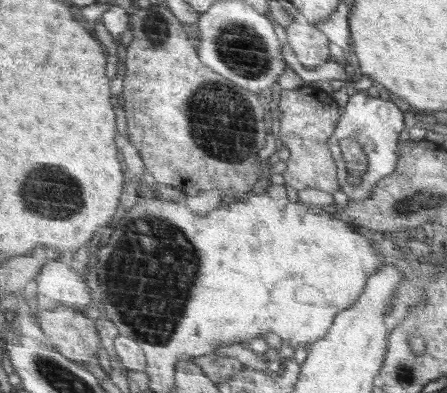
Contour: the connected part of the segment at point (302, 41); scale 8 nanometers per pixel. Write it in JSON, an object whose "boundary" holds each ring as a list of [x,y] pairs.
{"boundary":[[[298,20],[287,26],[285,31],[288,46],[304,68],[322,66],[331,58],[329,38],[314,25]]]}

